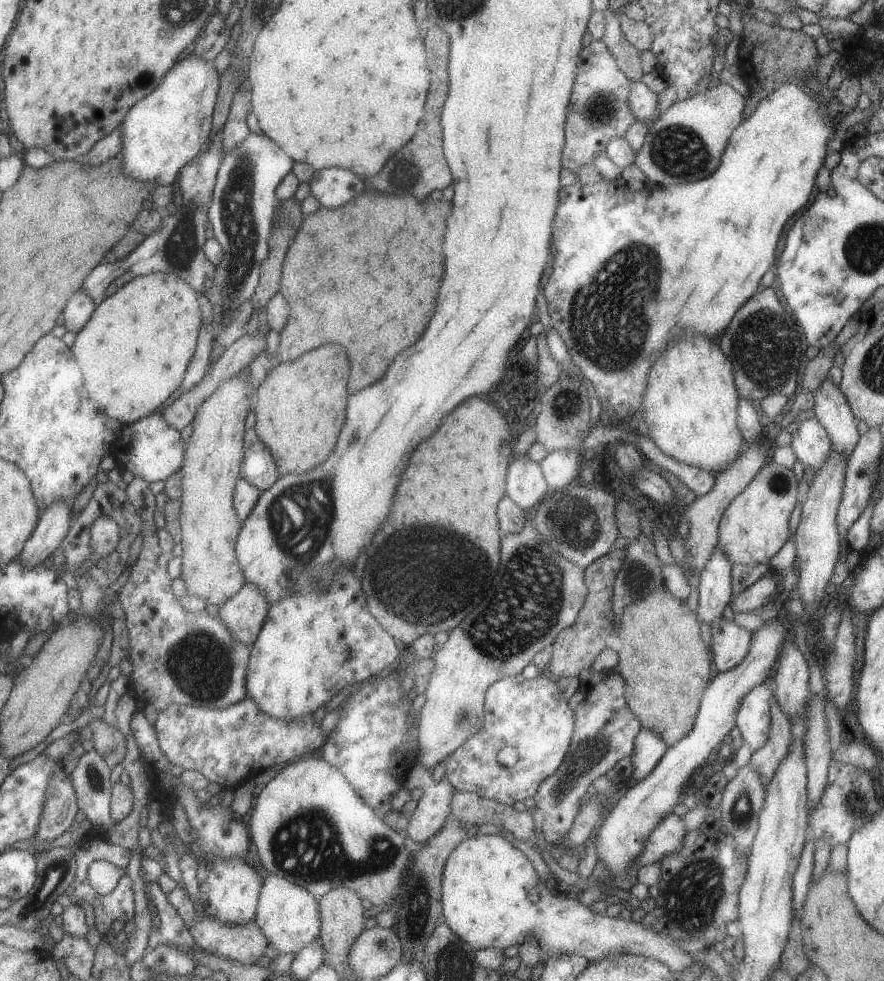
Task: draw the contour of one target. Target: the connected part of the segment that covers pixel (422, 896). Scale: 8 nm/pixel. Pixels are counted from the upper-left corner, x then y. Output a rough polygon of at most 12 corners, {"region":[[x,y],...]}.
{"region":[[449,818],[411,854],[394,929],[403,961],[419,962],[444,922],[441,874],[468,837]]}

